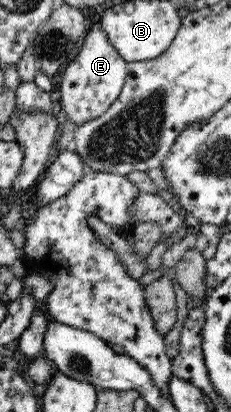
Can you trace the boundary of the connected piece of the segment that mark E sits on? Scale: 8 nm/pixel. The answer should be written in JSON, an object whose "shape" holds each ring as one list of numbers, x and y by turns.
{"shape":[[96,22,88,31,82,48,62,73,60,81,60,99,57,106,64,108,70,122,80,126,88,121,100,118,118,100,126,77,128,62,110,45,100,22]]}

